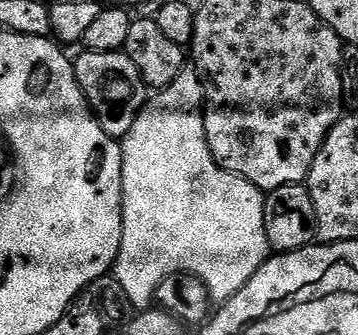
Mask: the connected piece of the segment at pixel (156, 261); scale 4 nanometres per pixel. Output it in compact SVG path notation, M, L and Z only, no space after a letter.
M183 69L180 77L176 77L176 81L172 81L172 85L161 88L157 92L158 95L149 100L146 106L136 117L136 125L132 125L132 129L127 133L125 139L121 140L122 144L122 244L120 245L120 253L118 259L114 262L112 275L118 278L118 283L122 286L122 291L126 294L126 299L132 306L138 307L134 309L146 309L151 306L154 299L154 289L160 281L164 281L164 277L175 275L181 271L189 271L190 274L200 277L200 281L204 281L204 285L210 290L210 304L213 308L220 308L227 303L236 293L240 293L240 289L244 289L244 285L248 285L248 281L256 274L267 259L271 258L272 248L266 230L264 229L264 205L266 204L266 195L256 185L252 185L248 181L244 181L244 177L233 175L231 171L225 171L212 157L212 153L208 149L208 141L206 140L206 130L204 129L203 107L204 100L202 97L202 82L198 79L197 71L193 69Z

